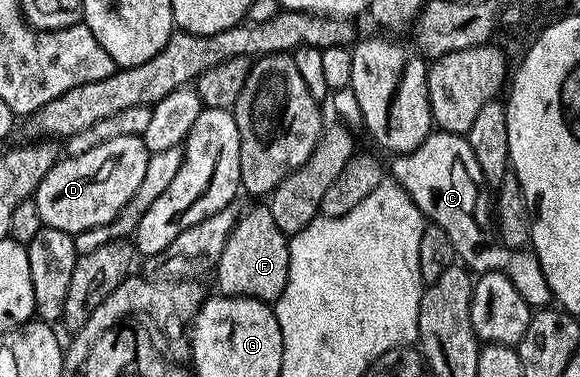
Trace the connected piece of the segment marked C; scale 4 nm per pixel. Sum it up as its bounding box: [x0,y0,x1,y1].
[392,131,553,309]

